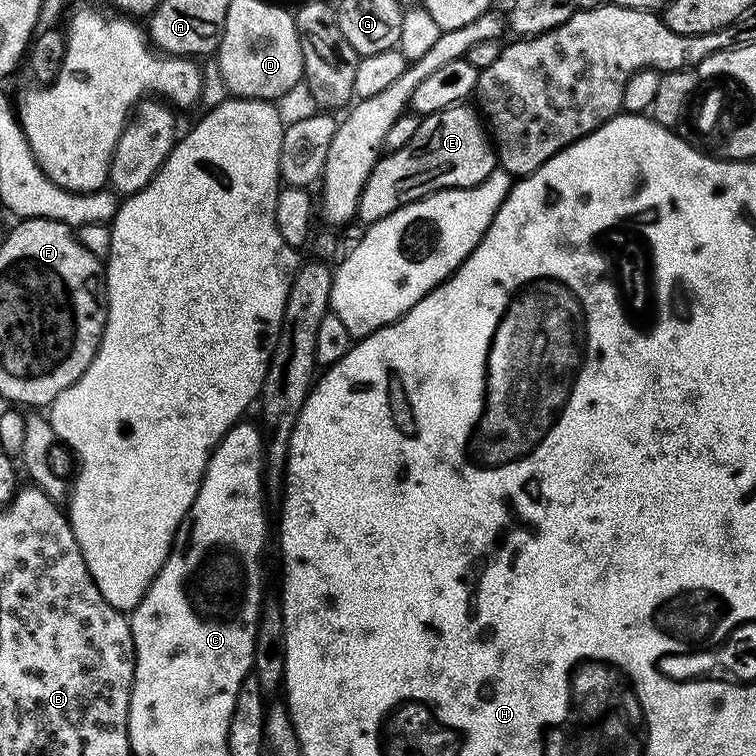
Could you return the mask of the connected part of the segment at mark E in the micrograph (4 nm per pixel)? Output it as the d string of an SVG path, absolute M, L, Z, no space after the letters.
M466 104L456 105L423 117L417 133L411 136L406 146L387 153L377 160L374 170L370 172L370 178L366 180L366 186L363 187L362 198L359 199L356 211L357 219L363 221L363 225L367 226L388 217L394 210L427 195L429 191L440 191L444 188L472 188L481 184L497 169L495 148L492 147L485 125L479 113L474 108L472 110L468 107L469 105Z

